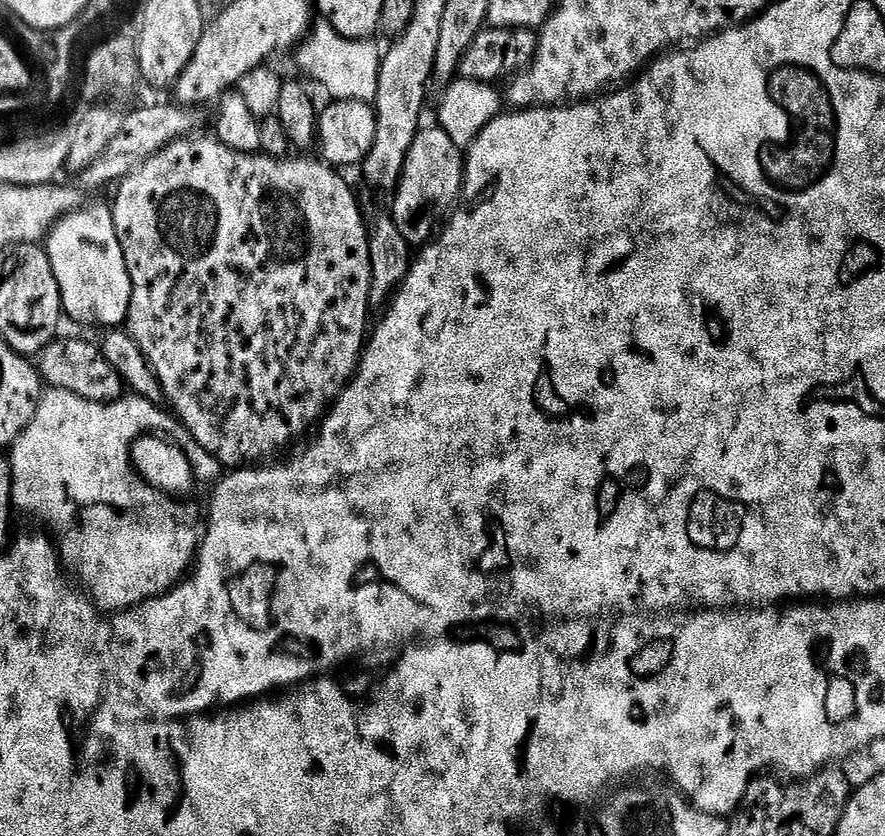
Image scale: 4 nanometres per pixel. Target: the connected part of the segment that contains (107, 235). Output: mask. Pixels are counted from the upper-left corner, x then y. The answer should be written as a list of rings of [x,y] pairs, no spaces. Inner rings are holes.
[[[107,203],[77,206],[65,213],[52,225],[46,236],[46,251],[54,278],[58,278],[60,306],[65,317],[80,324],[101,324],[104,330],[119,329],[127,321],[128,306],[132,297],[132,283],[126,270],[126,260],[118,234],[114,230],[112,209]]]

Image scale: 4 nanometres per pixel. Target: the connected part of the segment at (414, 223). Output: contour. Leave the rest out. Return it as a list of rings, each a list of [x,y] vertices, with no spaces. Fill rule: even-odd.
[[[426,124],[417,129],[410,150],[403,160],[390,207],[392,221],[409,245],[420,246],[429,241],[437,227],[439,214],[444,211],[447,213],[457,201],[463,187],[463,161],[461,147],[454,143],[444,128]]]

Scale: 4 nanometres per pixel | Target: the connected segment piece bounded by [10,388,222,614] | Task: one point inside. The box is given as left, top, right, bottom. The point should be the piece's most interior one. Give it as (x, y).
(127, 542)

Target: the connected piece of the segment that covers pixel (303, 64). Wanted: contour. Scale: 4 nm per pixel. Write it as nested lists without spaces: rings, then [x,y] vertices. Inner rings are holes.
[[[324,20],[317,25],[315,23],[305,40],[299,43],[297,50],[299,66],[333,99],[364,100],[369,97],[370,89],[375,87],[377,52],[372,50],[367,41],[350,40],[338,35],[329,21]]]

